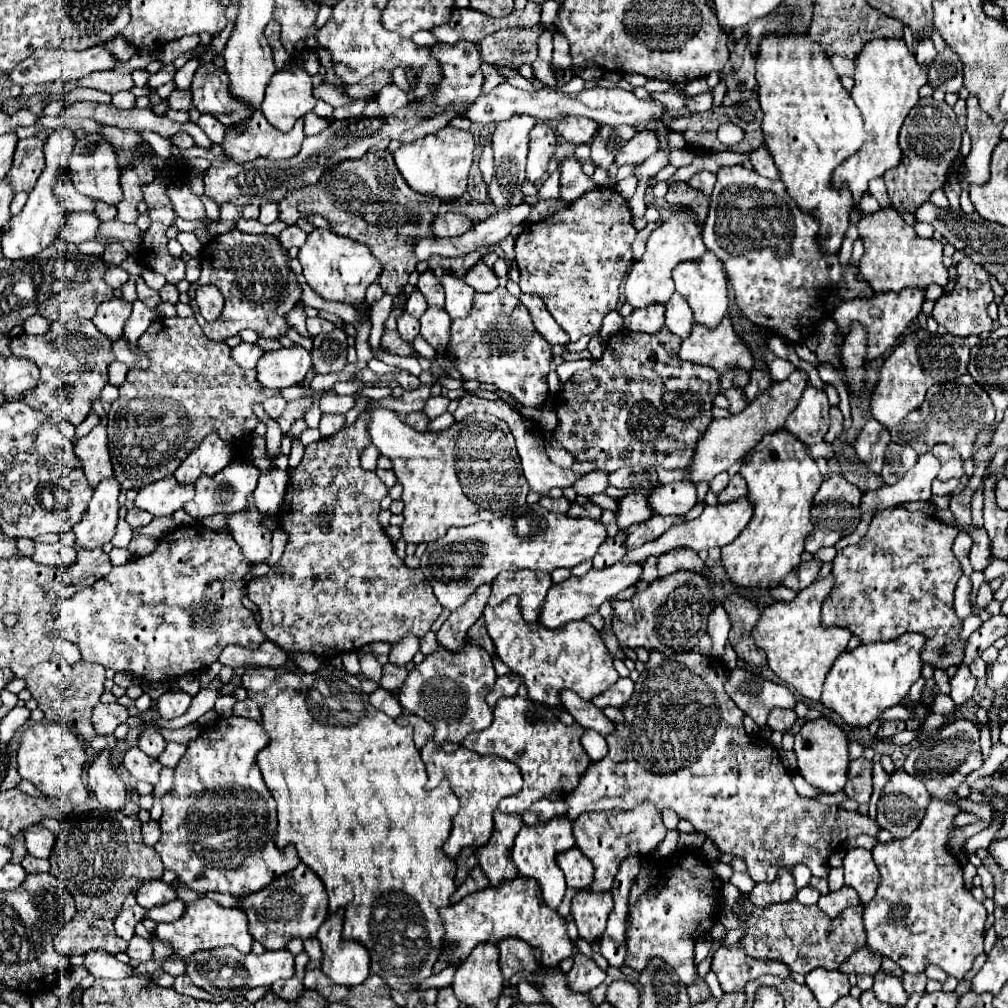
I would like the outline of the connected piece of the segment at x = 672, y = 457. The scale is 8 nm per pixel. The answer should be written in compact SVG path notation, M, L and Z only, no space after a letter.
M666 327L658 335L622 331L610 337L598 363L586 371L576 371L564 383L556 401L558 427L554 429L554 439L568 449L576 461L594 459L598 469L608 473L628 465L686 469L698 439L712 421L712 399L720 393L720 383L718 371L712 367L698 367L696 363L678 359L680 343L682 341L674 339Z

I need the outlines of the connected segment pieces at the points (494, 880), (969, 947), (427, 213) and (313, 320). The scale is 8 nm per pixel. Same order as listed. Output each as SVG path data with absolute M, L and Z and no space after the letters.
M494 811L494 833L484 847L476 849L478 863L488 877L490 887L498 887L504 881L512 881L514 877L518 877L518 869L514 867L510 851L514 845L514 837L518 835L522 825L522 819L518 819L516 815Z
M956 805L948 809L928 809L918 831L906 839L894 839L890 843L878 843L872 849L872 857L880 871L880 885L874 899L864 907L864 931L866 947L872 953L890 957L906 973L922 973L928 965L942 967L948 975L962 979L974 965L974 959L984 951L982 929L986 921L986 909L978 903L962 883L962 867L958 859L948 851L948 835L954 831L952 821L960 813Z
M386 149L366 153L358 161L338 163L318 187L302 187L296 193L288 193L278 205L280 221L286 225L294 225L302 215L320 213L330 221L334 233L366 243L384 267L378 285L392 297L400 295L408 283L408 275L418 263L418 259L414 259L414 245L424 237L432 237L430 227L440 211L438 199L426 199L406 185L394 167L394 157Z
M308 317L306 319L306 329L310 333L310 337L322 335L322 333L330 333L334 329L334 323L322 319L322 317Z

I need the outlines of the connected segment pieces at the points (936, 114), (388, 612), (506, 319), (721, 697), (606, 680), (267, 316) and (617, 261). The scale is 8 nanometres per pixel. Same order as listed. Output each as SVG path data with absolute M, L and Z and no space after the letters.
M922 97L908 113L900 129L900 147L904 153L902 163L896 169L886 171L882 177L894 209L916 213L916 209L928 201L930 193L944 187L948 181L948 169L952 167L960 149L960 127L956 115L946 101L936 101L932 97Z
M354 423L346 429L342 429L338 435L330 437L330 439L320 439L318 443L312 443L304 449L304 457L298 465L298 469L290 475L290 487L288 493L284 497L284 505L280 511L280 525L282 529L288 533L288 545L284 555L280 557L280 561L276 565L270 567L270 573L260 577L260 579L250 579L246 585L246 595L252 603L258 605L260 609L260 627L262 631L266 631L266 637L276 643L278 647L282 647L284 651L306 651L306 653L314 653L318 657L334 657L334 655L342 655L346 651L360 651L362 647L376 643L376 641L386 641L390 645L396 645L406 633L412 633L414 637L422 639L428 631L430 625L438 619L438 615L442 613L442 607L438 605L430 583L426 581L424 573L420 569L408 569L404 565L404 561L396 555L394 551L394 543L390 541L390 537L384 533L380 521L378 521L378 511L380 511L380 501L384 495L388 495L386 485L378 479L376 473L370 473L366 469L360 467L360 453L370 445L370 435L364 423Z
M498 287L492 293L476 293L472 313L466 319L452 321L452 341L448 357L458 363L464 379L492 383L500 391L508 391L524 407L542 407L548 399L546 377L550 373L550 345L530 323L530 313L520 299Z
M650 651L650 661L646 663L646 671L642 673L642 677L636 681L634 685L634 693L630 697L630 701L626 703L626 707L622 707L622 713L624 713L624 723L618 725L616 723L616 729L614 729L614 735L606 737L606 743L610 747L606 759L598 761L598 763L592 763L588 769L586 769L586 775L582 775L582 783L566 797L568 801L568 811L566 811L566 817L570 821L578 819L582 813L586 811L630 811L634 809L638 803L652 803L656 805L656 809L662 813L664 809L672 809L680 819L686 819L690 821L696 831L700 833L706 833L714 843L716 847L720 849L720 853L734 853L736 857L744 859L746 865L748 865L748 875L754 879L754 881L766 881L766 883L772 883L776 877L778 877L778 869L792 869L796 863L802 863L806 865L814 877L826 877L828 875L828 857L832 855L832 851L842 845L846 839L850 837L856 837L856 835L872 835L876 837L878 831L880 831L880 825L870 819L868 815L860 815L860 813L850 813L846 811L844 807L830 807L830 805L820 805L816 799L806 799L806 797L800 797L792 785L792 777L788 773L788 769L784 767L782 759L780 759L780 753L778 749L774 749L768 741L764 739L758 739L758 741L752 741L752 737L748 737L748 733L744 731L744 725L742 725L742 719L744 719L744 713L736 707L736 703L728 697L728 693L724 691L724 683L728 681L728 675L726 675L726 669L720 661L720 665L716 663L714 657L706 657L706 655L700 655L700 653L688 653L688 665L664 665L668 659L664 653L660 651Z
M516 595L498 607L486 607L484 619L500 661L522 677L528 699L532 701L540 701L548 707L564 711L564 705L560 703L560 691L572 689L582 699L592 699L610 689L612 683L620 677L614 669L608 649L602 643L600 633L588 621L568 623L558 631L546 631L544 627L538 627L538 623L528 625L522 619Z
M230 231L214 237L200 255L202 273L194 285L216 285L224 295L224 311L214 323L196 315L202 331L212 341L226 341L244 329L254 329L260 337L284 337L288 331L286 315L300 303L302 287L290 269L288 251L272 235L248 235Z
M594 189L582 195L582 199L570 203L566 209L558 211L554 217L526 227L516 237L516 265L520 269L520 289L522 293L538 295L546 303L550 315L568 333L572 343L586 333L598 333L602 319L616 309L620 283L634 263L634 237L636 229L632 227L632 215L626 199L612 189Z

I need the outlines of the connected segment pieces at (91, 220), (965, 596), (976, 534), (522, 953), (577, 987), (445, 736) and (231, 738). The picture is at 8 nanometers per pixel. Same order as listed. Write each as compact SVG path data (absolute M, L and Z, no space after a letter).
M82 213L82 215L68 215L62 231L58 237L70 243L82 243L88 239L94 239L98 233L100 221L94 213Z
M960 577L958 585L956 585L956 597L954 597L954 609L960 615L960 619L964 619L964 617L968 617L972 613L970 591L972 591L970 579L968 577Z
M970 527L970 535L974 539L974 547L970 551L970 563L974 571L984 571L990 565L990 557L992 557L990 537L986 535L984 529L976 529L976 527Z
M506 939L506 943L500 943L498 949L500 949L500 969L506 981L510 981L512 975L520 971L534 971L534 973L538 971L536 957L530 951L530 947L522 943L522 939Z
M576 953L574 967L566 977L566 985L576 993L590 993L594 987L604 983L604 979L606 973L598 965L594 965L594 961L588 955Z
M466 643L466 651L462 651L462 655L450 655L450 651L442 651L442 647L438 647L436 653L428 655L410 671L398 699L404 709L434 727L434 741L442 747L446 741L460 743L468 733L490 727L492 709L486 705L486 695L494 687L494 681L496 671L484 649Z
M220 717L214 725L204 727L200 737L188 743L186 753L174 767L172 789L162 797L162 817L158 821L162 837L154 845L166 869L176 871L178 881L196 893L218 891L236 897L250 895L272 883L284 871L292 871L298 863L298 855L292 845L288 853L282 853L274 843L276 831L276 807L274 799L266 791L264 779L256 765L256 755L268 745L268 735L258 721Z

